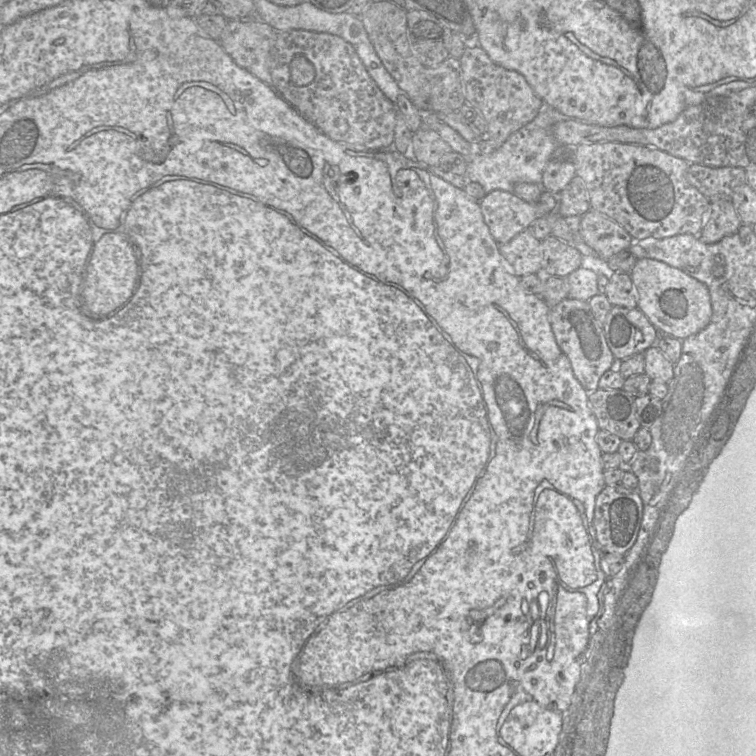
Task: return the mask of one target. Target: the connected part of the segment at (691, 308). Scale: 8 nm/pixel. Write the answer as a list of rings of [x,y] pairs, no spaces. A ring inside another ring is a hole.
[[[651,258],[638,259],[630,275],[635,286],[637,308],[657,328],[660,335],[683,340],[709,324],[712,317],[711,296],[704,283],[678,268]]]

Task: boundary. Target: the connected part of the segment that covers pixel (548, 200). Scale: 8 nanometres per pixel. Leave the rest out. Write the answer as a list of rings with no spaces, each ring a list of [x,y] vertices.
[[[493,190],[487,193],[479,204],[484,222],[488,226],[492,237],[498,244],[505,244],[528,229],[536,219],[556,213],[559,204],[559,193],[543,191],[540,199],[535,203],[531,203],[524,201],[513,192]]]

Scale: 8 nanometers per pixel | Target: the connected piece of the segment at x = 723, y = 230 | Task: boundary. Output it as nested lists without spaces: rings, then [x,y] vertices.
[[[731,199],[711,201],[710,210],[700,231],[705,243],[715,243],[738,231],[742,222]]]

